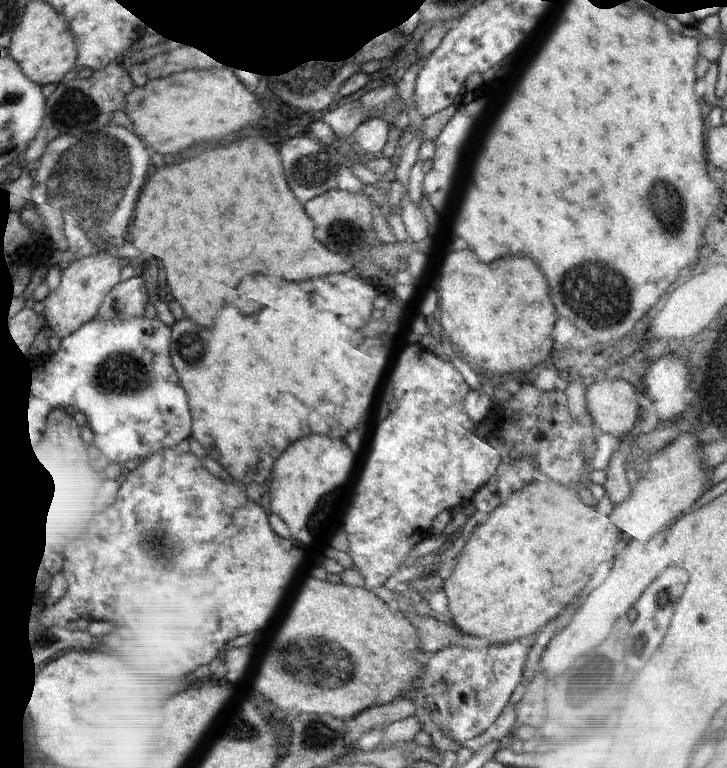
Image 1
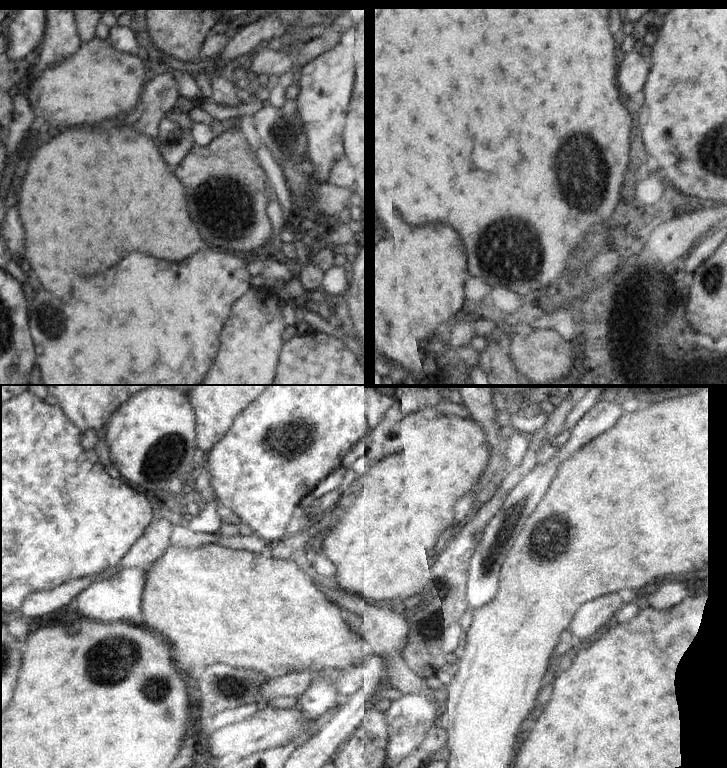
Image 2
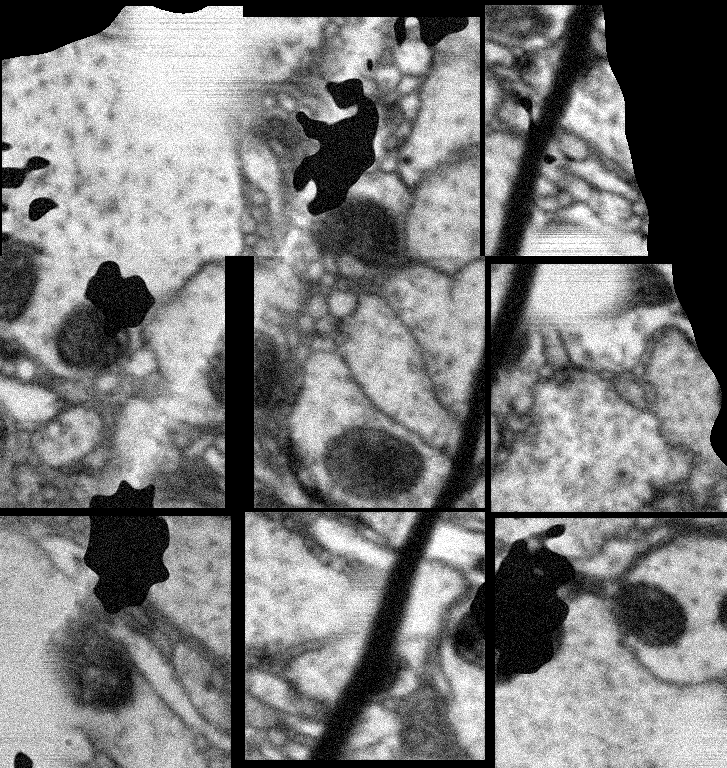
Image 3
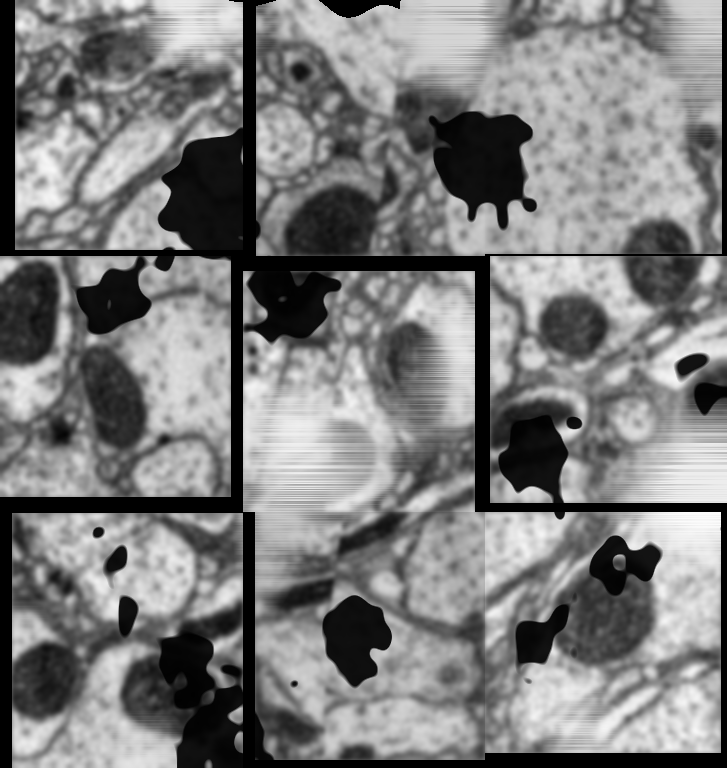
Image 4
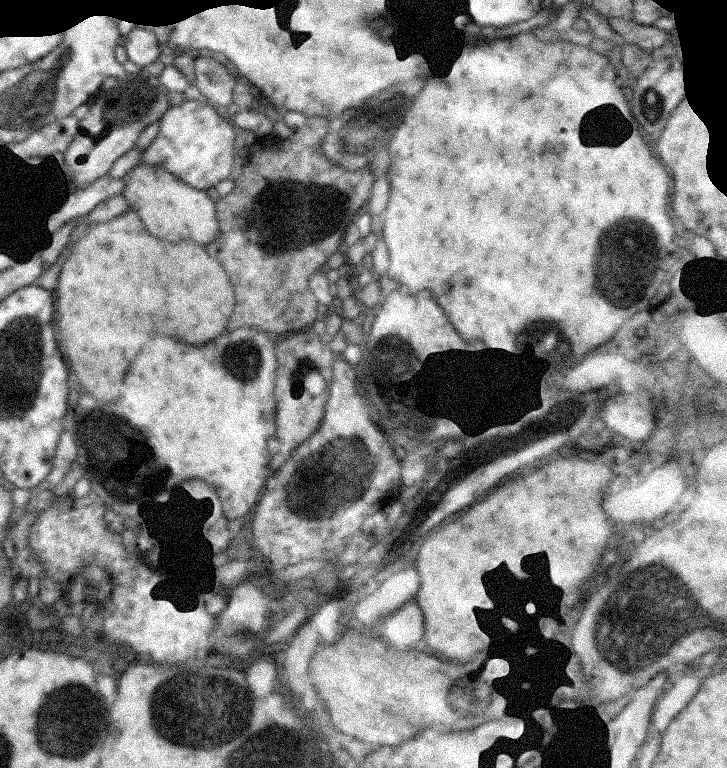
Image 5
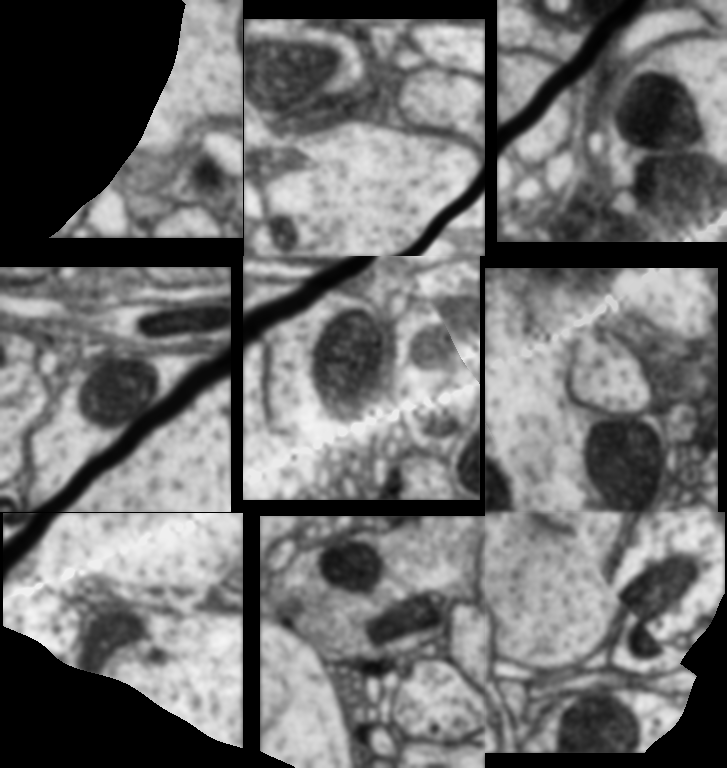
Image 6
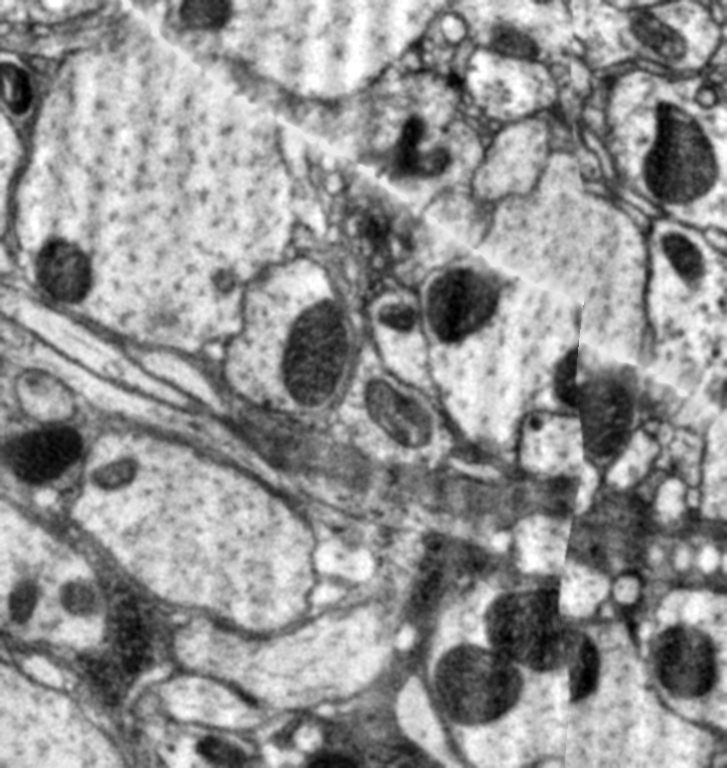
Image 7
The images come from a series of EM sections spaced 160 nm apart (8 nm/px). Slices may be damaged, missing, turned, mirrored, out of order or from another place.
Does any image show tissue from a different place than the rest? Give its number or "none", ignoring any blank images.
none

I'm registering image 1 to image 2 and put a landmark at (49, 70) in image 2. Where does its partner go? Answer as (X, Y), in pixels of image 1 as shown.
(169, 100)

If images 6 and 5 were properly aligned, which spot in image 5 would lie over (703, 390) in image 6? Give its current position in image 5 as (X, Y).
(98, 570)

